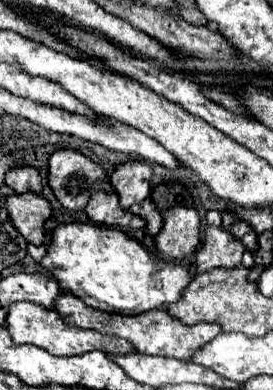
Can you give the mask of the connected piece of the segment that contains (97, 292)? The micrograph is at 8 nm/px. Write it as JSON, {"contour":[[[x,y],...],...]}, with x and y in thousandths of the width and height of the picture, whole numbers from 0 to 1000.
{"contour":[[[311,572],[209,582],[150,679],[231,731],[231,741],[304,767],[326,787],[443,808],[509,808],[648,777],[670,762],[670,741],[707,715],[692,690],[546,649],[487,603],[443,587]]]}

